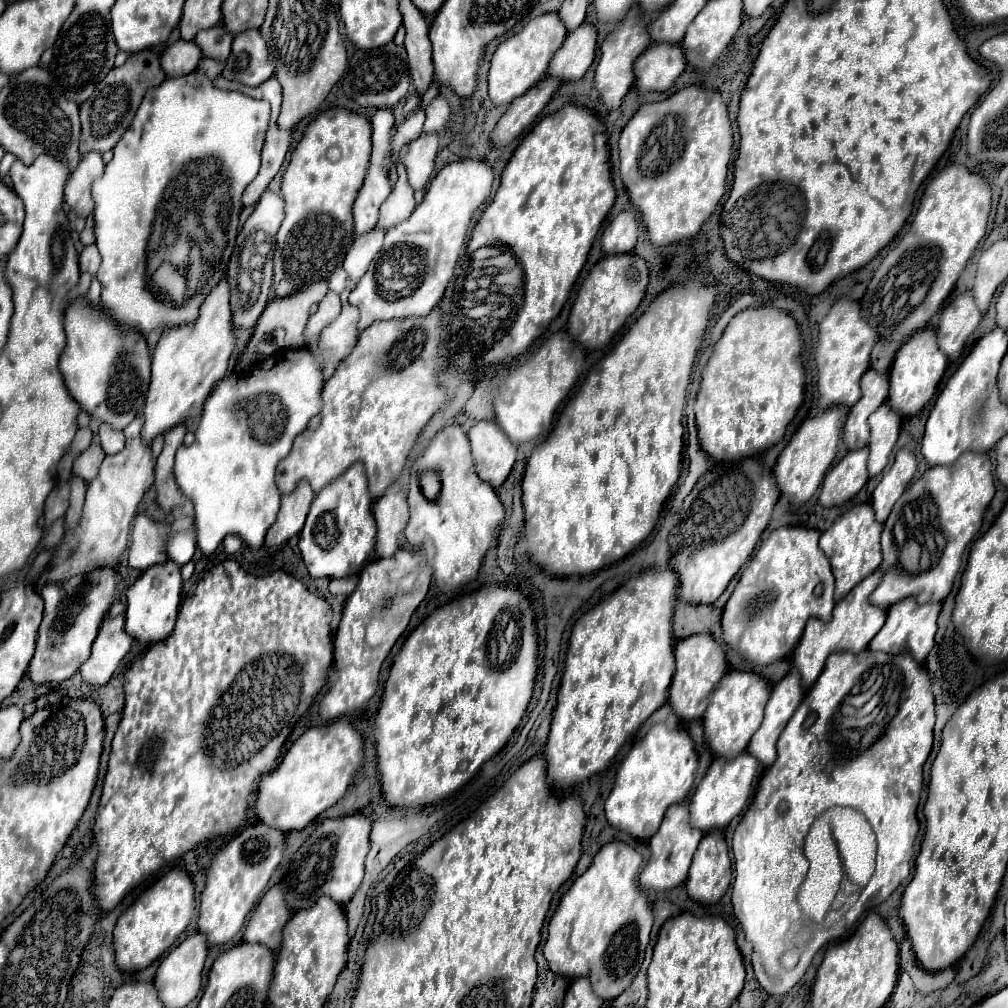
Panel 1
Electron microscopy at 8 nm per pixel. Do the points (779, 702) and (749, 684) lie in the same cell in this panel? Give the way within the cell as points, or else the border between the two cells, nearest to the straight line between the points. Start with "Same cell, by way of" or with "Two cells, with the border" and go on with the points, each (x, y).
Two cells, with the border (747, 750), (747, 746), (749, 745), (752, 735), (756, 733), (756, 731), (760, 728), (760, 725), (762, 724), (766, 705), (770, 700), (772, 687)

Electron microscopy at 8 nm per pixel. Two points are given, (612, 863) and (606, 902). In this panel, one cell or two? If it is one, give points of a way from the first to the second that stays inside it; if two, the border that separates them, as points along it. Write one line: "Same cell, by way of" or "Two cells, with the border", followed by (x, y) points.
Same cell, by way of (613, 902)

